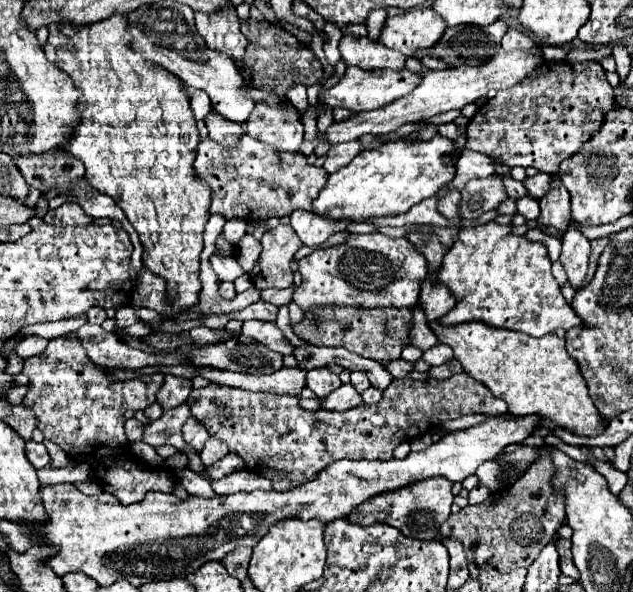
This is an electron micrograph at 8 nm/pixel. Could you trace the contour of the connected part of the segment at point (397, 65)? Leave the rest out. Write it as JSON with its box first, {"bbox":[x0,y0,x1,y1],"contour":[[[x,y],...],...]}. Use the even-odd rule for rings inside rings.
{"bbox":[340,34,406,70],"contour":[[[344,34],[340,40],[340,58],[346,62],[346,66],[358,66],[362,70],[404,70],[406,56],[398,54],[396,50],[390,50],[388,46],[364,38],[354,38],[352,34]]]}

